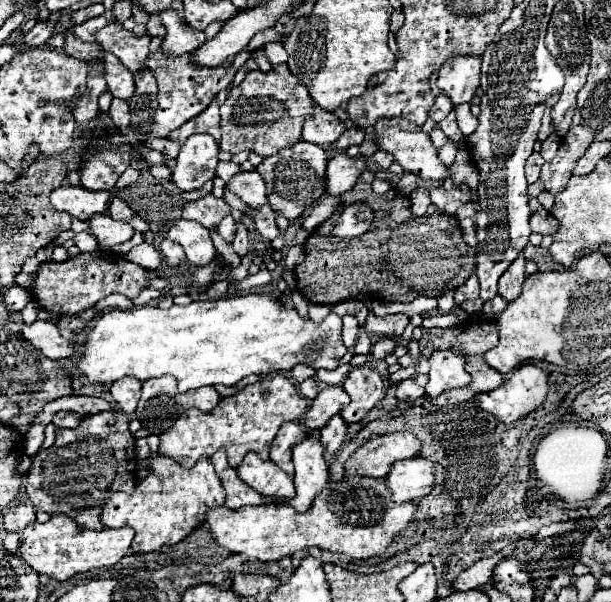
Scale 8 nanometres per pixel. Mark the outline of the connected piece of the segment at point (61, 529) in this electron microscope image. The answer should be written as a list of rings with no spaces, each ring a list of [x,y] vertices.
[[[55,514],[49,522],[33,522],[21,532],[19,556],[37,572],[59,582],[69,580],[73,574],[87,572],[93,568],[111,568],[123,556],[129,554],[129,546],[133,540],[131,528],[115,528],[115,530],[87,530],[79,528],[75,520],[65,514]]]

